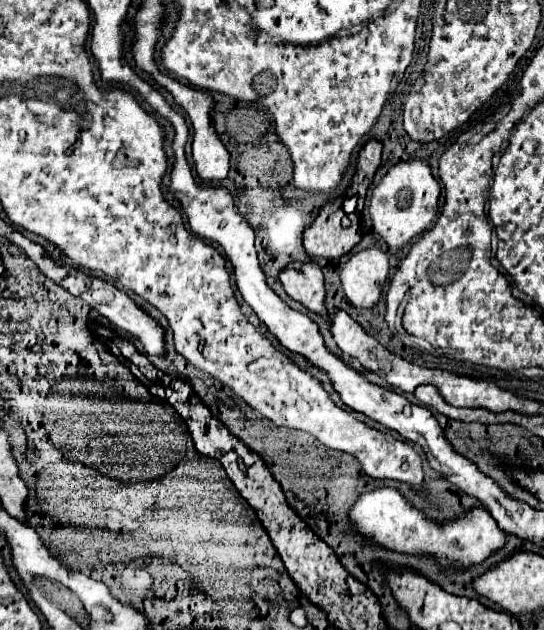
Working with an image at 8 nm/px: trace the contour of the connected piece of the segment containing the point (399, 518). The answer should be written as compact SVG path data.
M379 488L359 496L357 504L349 510L349 518L353 528L365 536L373 536L381 546L409 554L437 554L441 566L449 562L457 562L459 566L479 564L505 544L505 532L485 508L473 506L447 522L437 522L431 520L425 510L411 504L397 488Z

